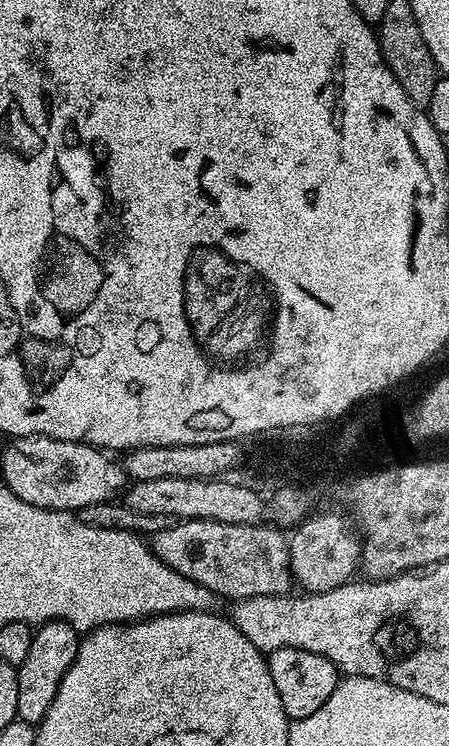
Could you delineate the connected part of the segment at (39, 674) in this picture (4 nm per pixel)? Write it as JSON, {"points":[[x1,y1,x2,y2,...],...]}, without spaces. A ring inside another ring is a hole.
{"points":[[65,620,43,621,33,631,30,642,30,652,26,654,26,662,18,666,18,717,33,726,39,725,58,686,66,674,66,670,74,662,80,649,81,637,75,628,69,626]]}

